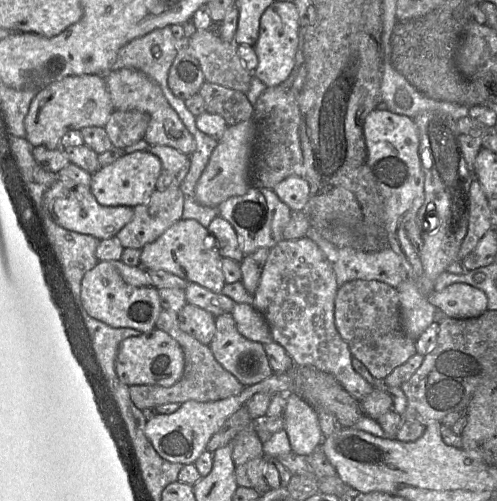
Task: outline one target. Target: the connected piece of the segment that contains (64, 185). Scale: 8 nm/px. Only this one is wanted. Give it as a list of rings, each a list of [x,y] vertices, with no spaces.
[[[60,178],[57,180],[45,192],[44,205],[48,207],[54,219],[64,228],[91,234],[100,240],[116,236],[134,216],[132,206],[105,206],[99,204],[90,186],[82,185],[72,179]]]

